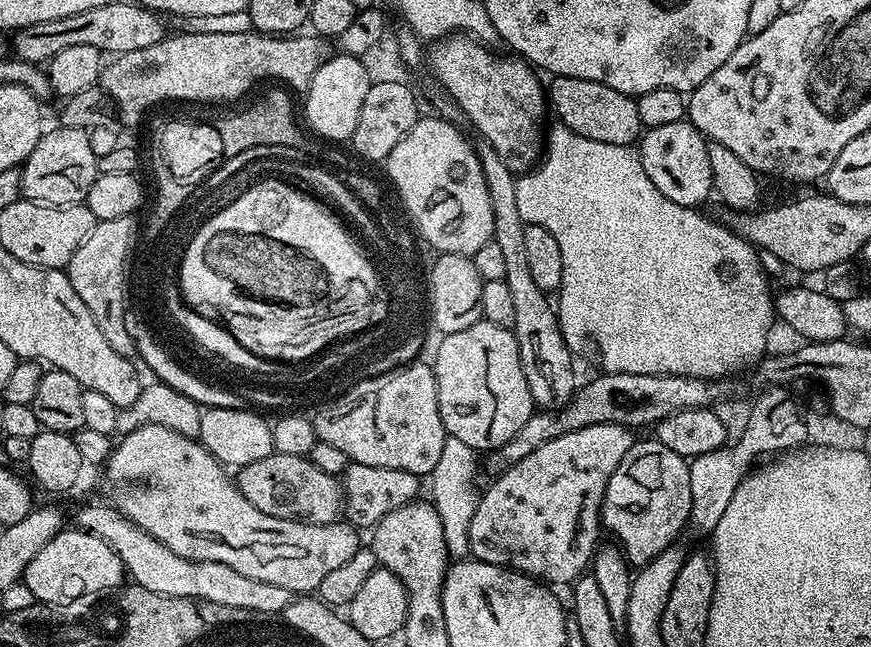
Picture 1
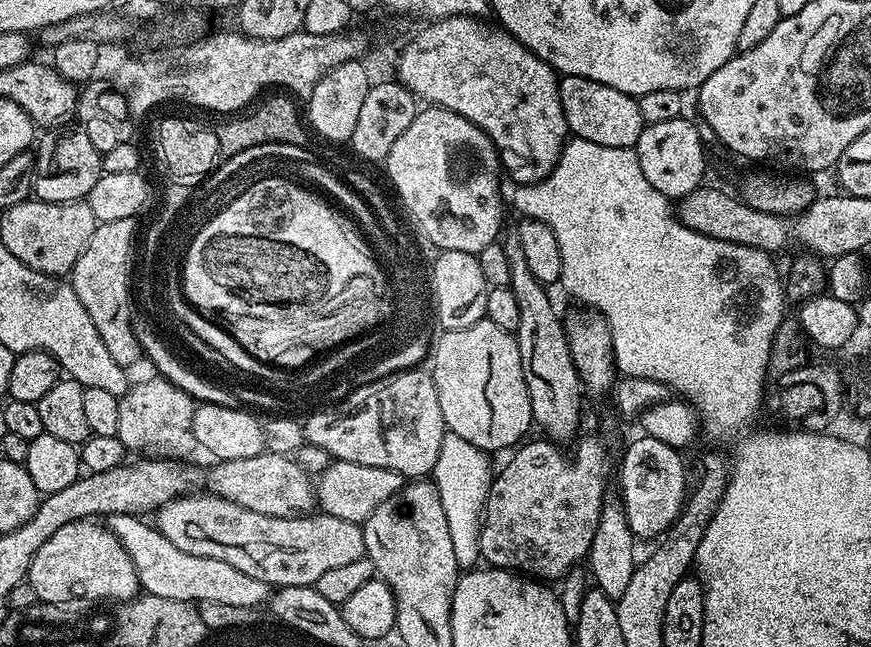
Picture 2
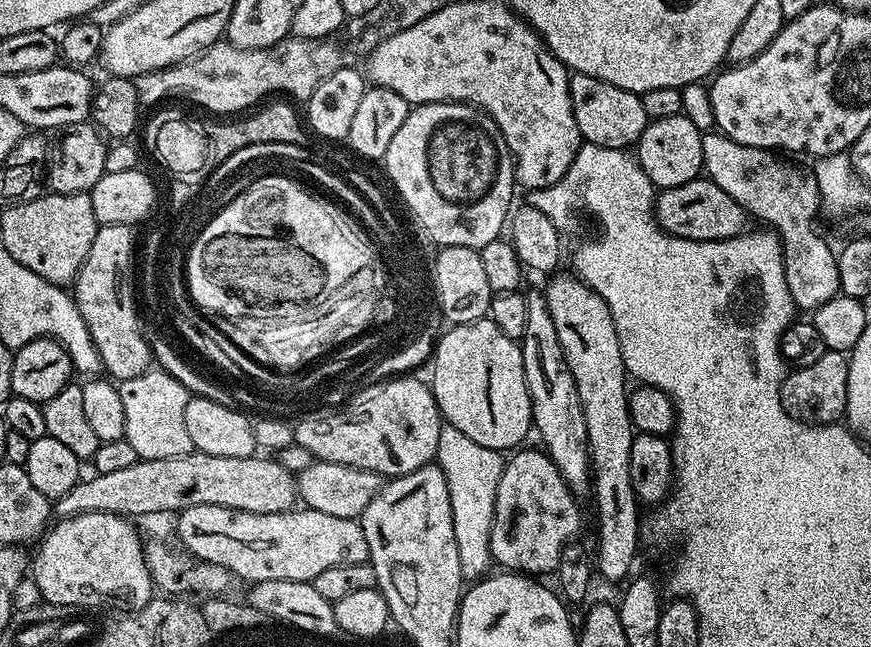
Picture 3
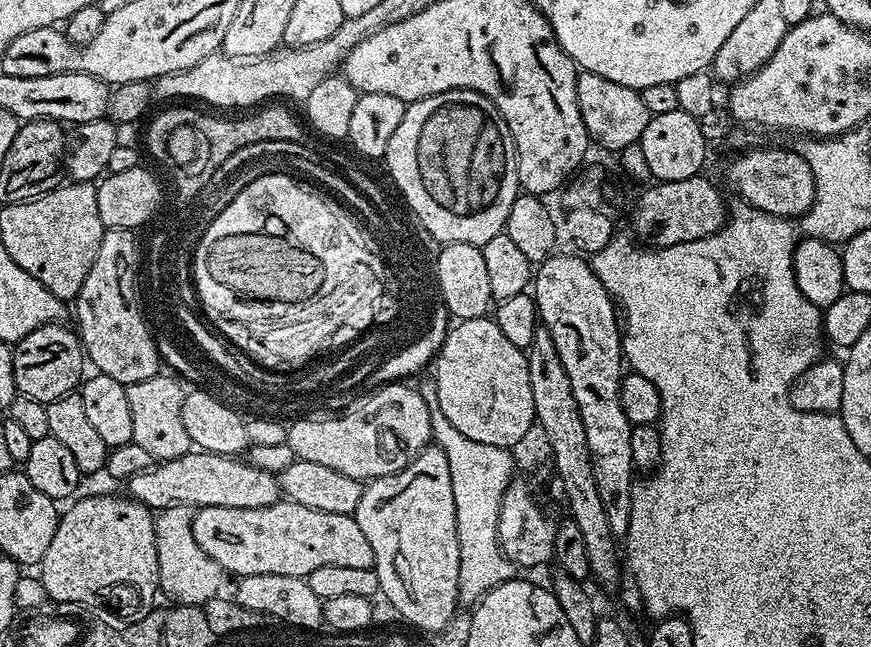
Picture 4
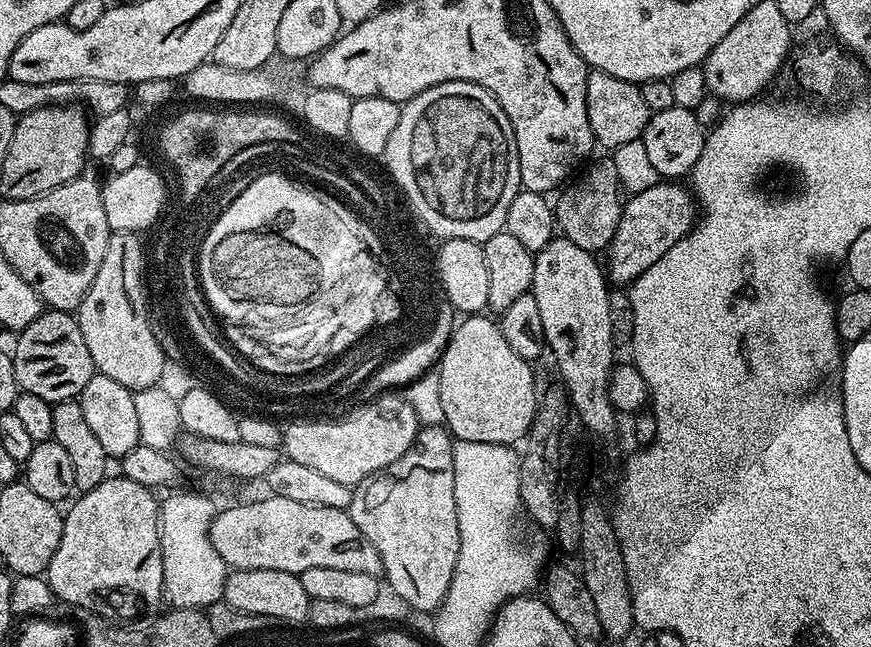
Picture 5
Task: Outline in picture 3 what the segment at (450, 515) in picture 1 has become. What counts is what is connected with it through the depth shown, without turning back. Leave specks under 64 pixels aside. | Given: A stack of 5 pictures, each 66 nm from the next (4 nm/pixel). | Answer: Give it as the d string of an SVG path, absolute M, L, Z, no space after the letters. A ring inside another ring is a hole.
M445 423L438 434L435 463L446 474L446 490L450 490L450 510L454 514L454 542L458 542L458 558L466 578L480 578L493 563L490 550L492 522L496 514L498 482L504 473L505 457L497 449L478 446L466 438L462 430Z

